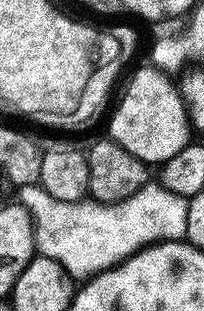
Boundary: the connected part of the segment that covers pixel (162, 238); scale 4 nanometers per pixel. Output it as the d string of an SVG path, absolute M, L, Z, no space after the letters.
M149 182L137 190L133 196L110 204L100 204L97 200L85 198L78 202L58 202L58 198L50 198L39 183L19 185L19 203L30 213L35 227L38 229L39 255L58 262L73 278L91 278L117 267L130 256L153 244L180 242L188 234L188 200L185 197L168 192L159 183Z

